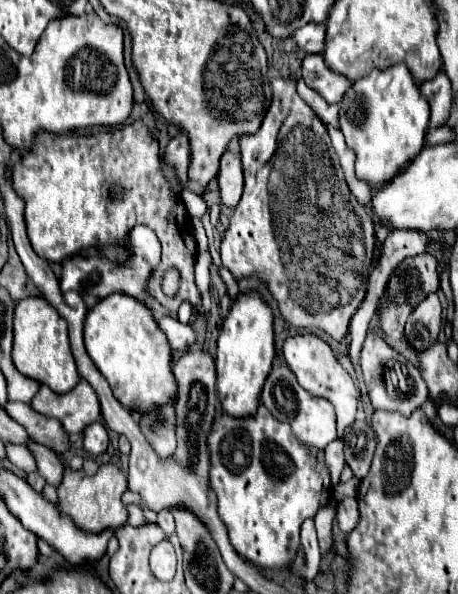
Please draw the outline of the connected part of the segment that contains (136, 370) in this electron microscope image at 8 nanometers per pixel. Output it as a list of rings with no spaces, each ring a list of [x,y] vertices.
[[[124,293],[100,299],[86,315],[84,343],[90,359],[110,383],[118,401],[130,411],[144,413],[150,405],[164,405],[170,397],[176,399],[178,387],[172,375],[172,349],[150,309],[138,299]]]

